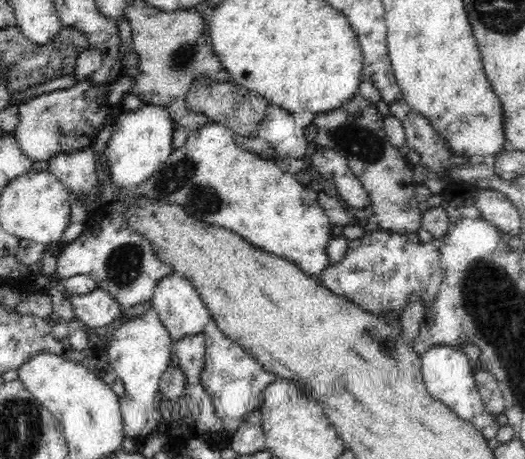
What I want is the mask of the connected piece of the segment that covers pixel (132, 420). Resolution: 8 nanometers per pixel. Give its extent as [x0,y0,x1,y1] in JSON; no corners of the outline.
[104,308,173,441]

